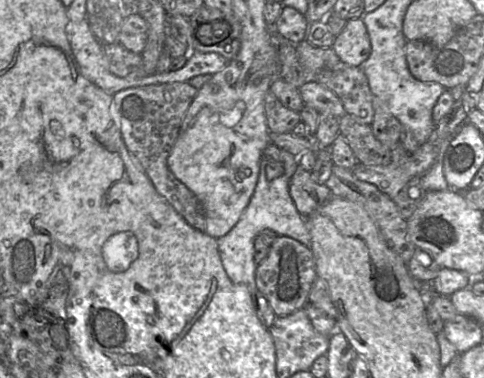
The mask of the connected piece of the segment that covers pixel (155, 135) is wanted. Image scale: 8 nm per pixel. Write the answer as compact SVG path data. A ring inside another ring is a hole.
M188 82L164 83L132 87L113 95L123 141L139 163L157 192L196 230L206 231L206 221L201 202L169 170L167 161L178 137L185 114L197 94Z

